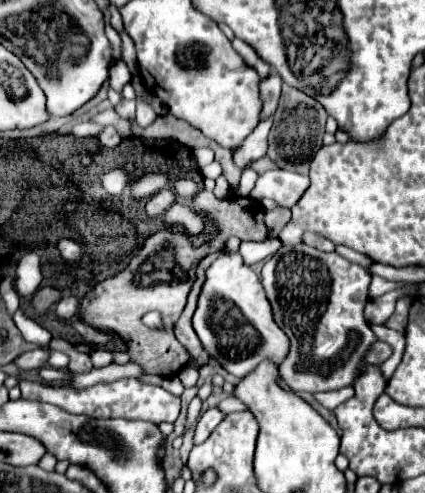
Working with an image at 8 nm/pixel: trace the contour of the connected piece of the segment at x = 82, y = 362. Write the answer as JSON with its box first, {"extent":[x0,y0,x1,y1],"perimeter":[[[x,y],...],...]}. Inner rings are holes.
{"extent":[50,339,92,373],"perimeter":[[[52,339],[50,343],[52,349],[58,349],[62,353],[66,353],[70,357],[70,371],[74,373],[86,373],[92,369],[92,361],[90,355],[84,351],[78,351],[72,343],[68,343],[66,339]]]}

